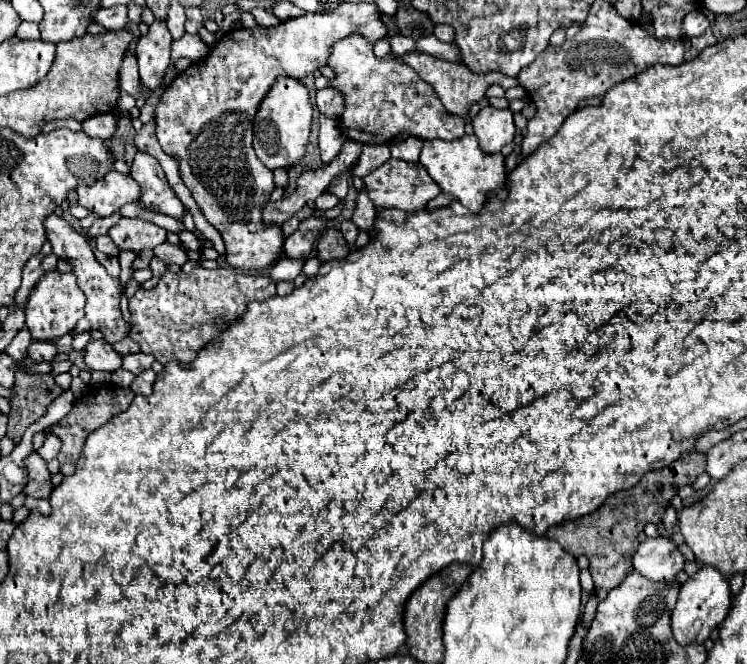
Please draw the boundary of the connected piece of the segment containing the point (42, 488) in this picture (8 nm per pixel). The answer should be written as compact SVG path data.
M33 452L29 458L23 460L23 466L27 468L27 484L23 488L25 496L33 498L49 498L53 486L51 486L51 472L47 470L47 462Z

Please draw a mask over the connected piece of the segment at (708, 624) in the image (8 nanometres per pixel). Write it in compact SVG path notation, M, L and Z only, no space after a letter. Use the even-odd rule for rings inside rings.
M701 566L683 586L677 598L677 604L671 614L671 626L673 626L673 636L677 638L679 644L703 644L711 630L721 624L729 612L731 604L731 590L729 590L729 580L719 572L713 570L713 566Z

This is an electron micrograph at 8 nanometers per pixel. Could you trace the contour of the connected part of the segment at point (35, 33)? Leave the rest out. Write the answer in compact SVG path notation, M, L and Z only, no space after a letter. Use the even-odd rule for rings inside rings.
M21 22L17 28L17 38L23 40L37 40L39 38L39 28L33 22Z

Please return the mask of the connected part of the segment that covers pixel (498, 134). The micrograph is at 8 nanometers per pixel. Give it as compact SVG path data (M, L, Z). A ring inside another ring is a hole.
M493 106L481 108L471 124L485 154L499 152L507 142L515 138L515 124L511 110L499 110Z

